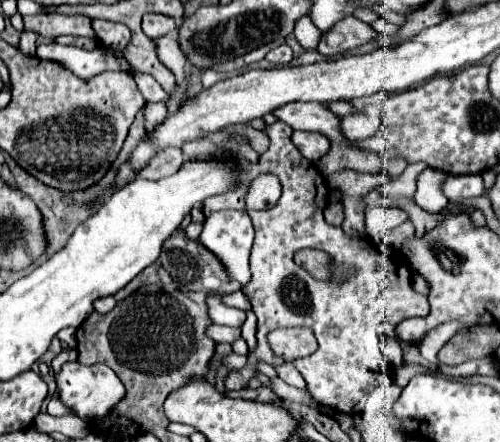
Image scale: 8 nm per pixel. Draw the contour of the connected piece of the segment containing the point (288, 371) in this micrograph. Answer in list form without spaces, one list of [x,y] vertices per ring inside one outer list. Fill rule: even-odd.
[[[287,361],[287,363],[279,365],[279,367],[277,367],[277,373],[279,373],[279,377],[281,377],[285,383],[289,383],[289,385],[293,385],[293,387],[299,387],[299,389],[305,389],[305,381],[303,381],[301,373],[295,369],[293,363]]]

